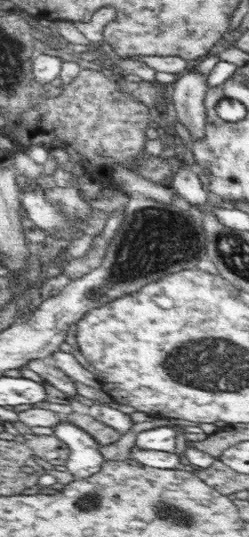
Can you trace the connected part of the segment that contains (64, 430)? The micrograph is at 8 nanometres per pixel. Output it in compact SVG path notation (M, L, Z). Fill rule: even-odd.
M64 419L58 424L53 424L53 434L70 449L65 467L76 480L88 478L100 470L105 461L101 455L99 444L91 434L81 428L65 422Z

